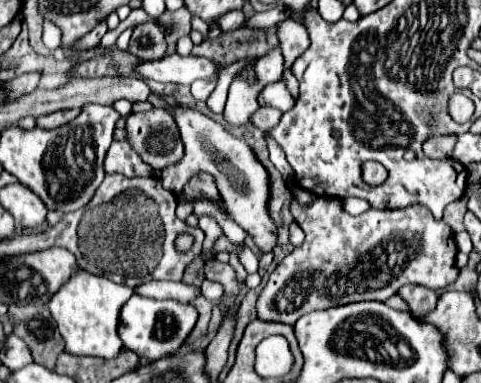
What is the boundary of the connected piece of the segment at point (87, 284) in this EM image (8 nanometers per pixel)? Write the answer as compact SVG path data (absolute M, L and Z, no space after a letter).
M78 270L70 276L66 284L52 296L48 302L48 310L58 324L58 330L66 342L66 352L74 356L100 356L100 358L116 358L122 350L122 342L118 338L118 318L122 306L134 294L134 288L124 284L114 284L108 278L88 274Z

